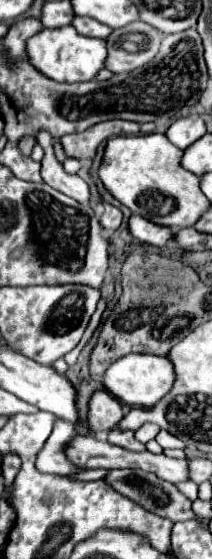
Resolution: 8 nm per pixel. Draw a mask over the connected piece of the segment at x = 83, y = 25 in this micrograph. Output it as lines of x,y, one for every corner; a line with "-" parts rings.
77,16
77,18
73,20
73,26
77,28
79,34
83,34
83,36
93,36
93,38
107,38
107,36
113,32
113,28
101,24
101,22
93,20
93,18
83,18
83,16

